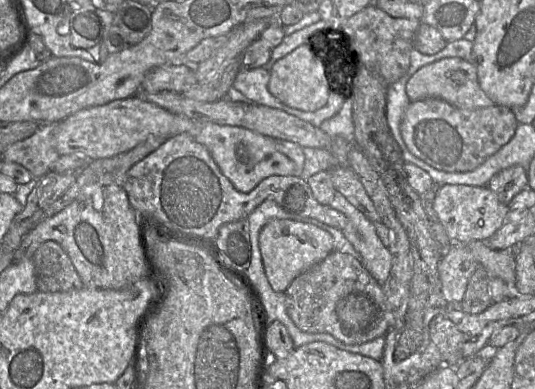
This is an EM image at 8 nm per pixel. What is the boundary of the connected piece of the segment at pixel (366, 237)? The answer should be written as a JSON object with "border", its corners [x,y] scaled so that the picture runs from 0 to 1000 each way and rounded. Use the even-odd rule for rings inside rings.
{"border":[[[628,491],[617,527],[652,563],[652,576],[639,594],[645,612],[675,656],[675,676],[692,707],[718,730],[729,710],[733,658],[703,599],[701,573],[688,566],[639,499]]]}

